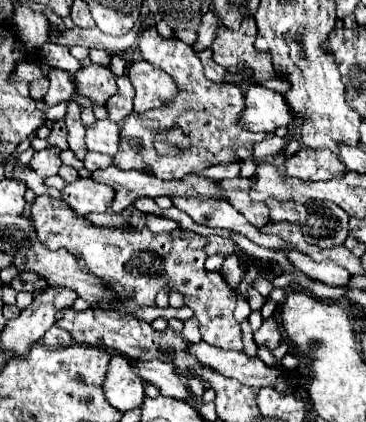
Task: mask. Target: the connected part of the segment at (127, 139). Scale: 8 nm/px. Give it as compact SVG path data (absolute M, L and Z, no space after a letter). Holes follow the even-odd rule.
M151 27L139 35L139 49L147 63L173 77L179 93L169 105L151 109L147 113L131 113L125 119L119 133L119 153L113 157L115 167L123 171L149 171L163 181L171 181L181 179L187 173L199 173L219 163L239 161L241 151L251 153L253 145L265 139L265 133L249 133L247 129L239 127L239 115L245 107L245 99L239 87L235 83L223 83L219 87L205 79L203 65L189 45L179 39L165 39L157 33L155 27ZM173 127L179 127L191 139L191 145L189 149L181 149L181 153L175 157L159 155L153 147L153 137L157 131L167 131Z

